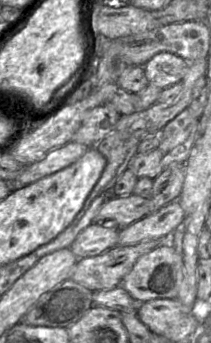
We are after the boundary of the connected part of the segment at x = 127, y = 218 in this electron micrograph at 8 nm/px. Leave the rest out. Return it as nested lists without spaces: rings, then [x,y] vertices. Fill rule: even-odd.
[[[135,194],[128,196],[110,196],[100,207],[94,222],[106,226],[123,228],[148,214],[148,198]]]

